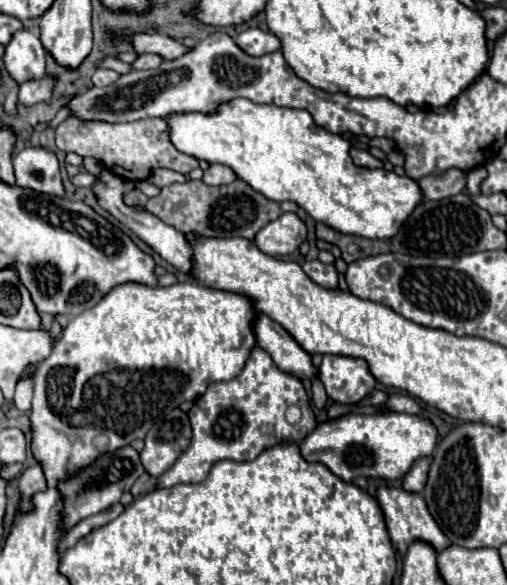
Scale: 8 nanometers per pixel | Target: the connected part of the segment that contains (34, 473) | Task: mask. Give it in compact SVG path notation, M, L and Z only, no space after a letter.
M38 464L26 468L26 470L18 476L18 486L20 486L20 508L28 512L28 510L32 510L30 496L46 488L46 480L44 480L42 468L40 468Z

